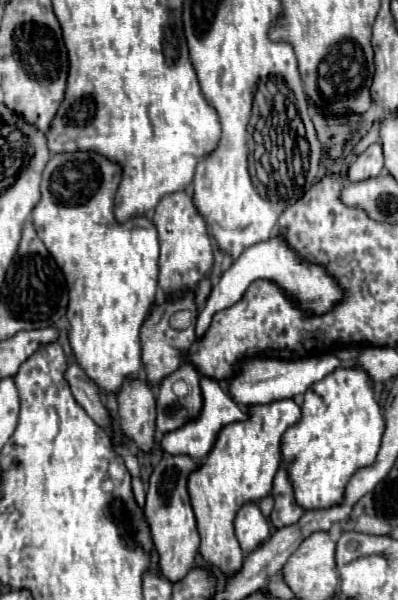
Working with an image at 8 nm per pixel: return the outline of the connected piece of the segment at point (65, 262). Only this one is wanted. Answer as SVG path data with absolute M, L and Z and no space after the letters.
M72 152L72 154L54 154L50 158L50 162L44 168L42 174L42 186L40 186L40 202L34 208L36 216L36 232L40 234L40 240L46 244L48 252L52 254L52 258L56 258L56 264L60 266L64 278L66 278L66 286L68 286L68 322L70 322L70 330L68 330L68 342L72 346L72 352L76 356L78 366L88 374L88 378L92 378L96 382L96 386L100 386L100 394L110 394L110 392L118 392L122 388L122 384L132 378L136 380L140 376L140 326L144 324L144 320L150 314L150 308L154 304L156 298L156 290L158 290L158 236L156 236L156 228L148 218L134 218L126 224L118 224L114 218L114 192L120 184L122 178L122 170L118 164L110 162L108 158L96 154L96 152Z

